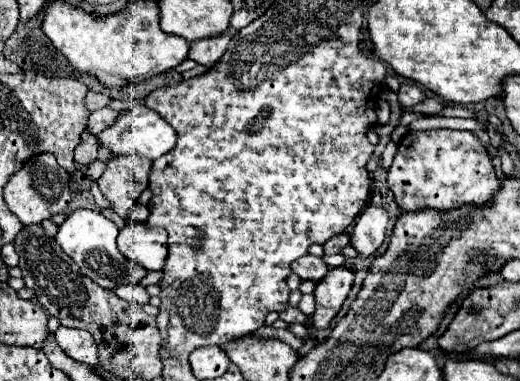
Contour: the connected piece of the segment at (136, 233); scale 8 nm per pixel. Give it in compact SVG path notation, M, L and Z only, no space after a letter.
M129 222L117 238L119 250L145 270L161 270L167 258L167 232L145 228L141 222Z

